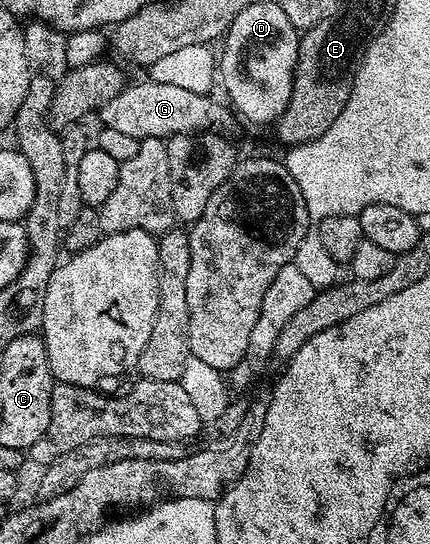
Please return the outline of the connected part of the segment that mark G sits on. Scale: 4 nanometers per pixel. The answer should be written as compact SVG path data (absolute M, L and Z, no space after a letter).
M148 78L142 84L130 83L111 102L99 110L101 124L114 128L123 134L138 138L159 136L168 138L181 132L208 132L210 130L229 130L233 124L234 113L224 104L220 104L209 94L191 94L191 90L182 90L179 86L163 86Z

